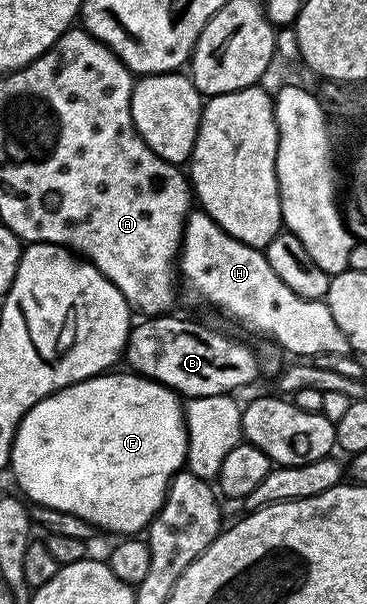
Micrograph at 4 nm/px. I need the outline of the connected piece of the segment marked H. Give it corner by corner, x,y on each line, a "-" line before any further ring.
200,209
190,210
189,218
185,221
185,233
181,237
181,250
179,252
179,275
185,278
189,287
194,287
213,307
218,307
225,315
238,319
245,327
258,331
261,335
270,335
279,346
293,357
312,357
323,353
350,354
351,348
343,329
335,325
335,317
331,317
331,309
324,301
319,299
304,299
299,293
291,293
283,281
279,281
275,269
267,265
264,250
243,245
235,237
231,237
218,225
206,211

